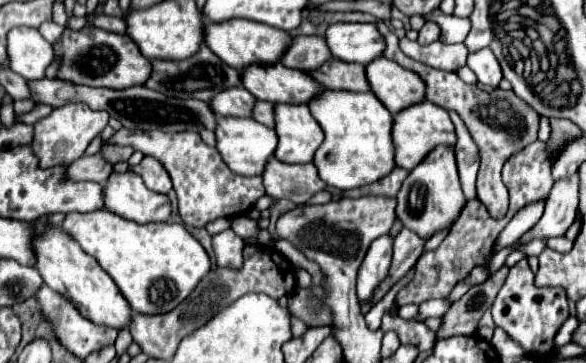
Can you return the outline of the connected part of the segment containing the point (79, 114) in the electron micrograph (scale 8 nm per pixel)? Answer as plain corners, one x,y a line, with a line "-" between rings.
66,103
54,109
50,115
42,117
34,123
34,137
32,137
32,151
40,161
40,167
58,167
68,165
84,155
90,141
108,125
106,111
92,111
86,103

